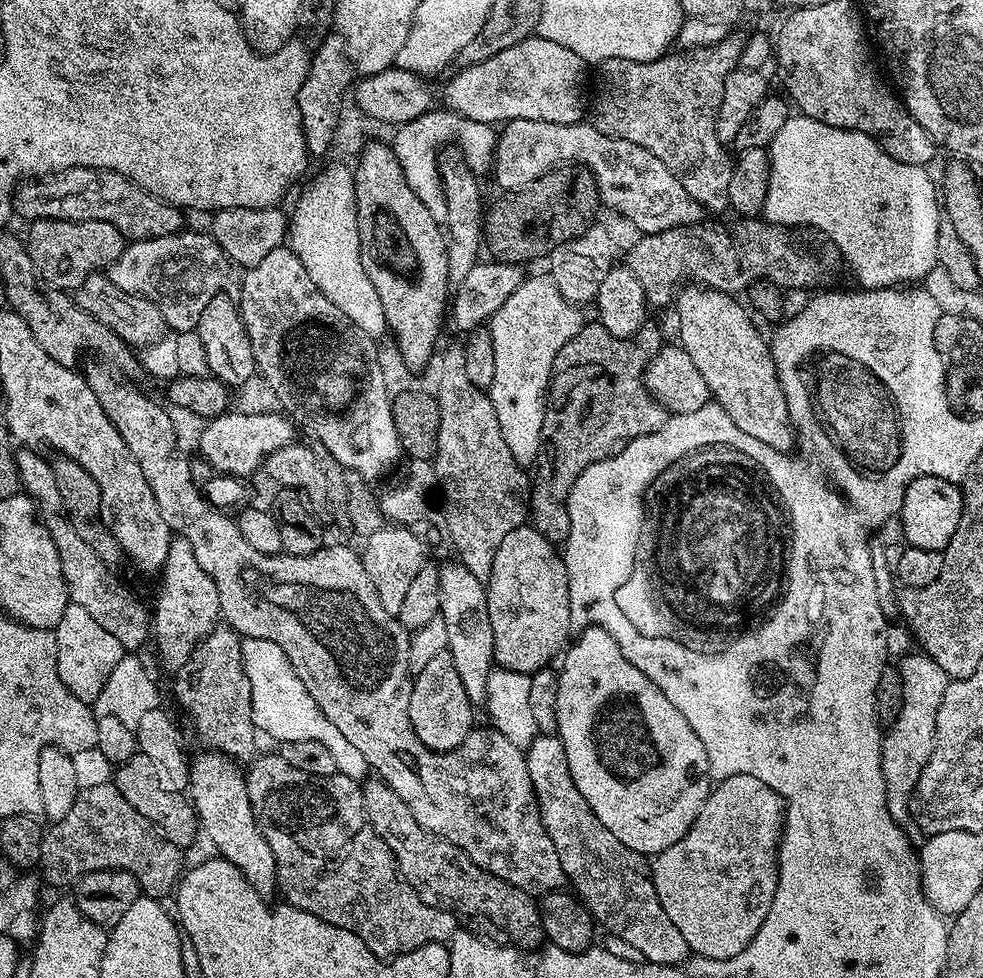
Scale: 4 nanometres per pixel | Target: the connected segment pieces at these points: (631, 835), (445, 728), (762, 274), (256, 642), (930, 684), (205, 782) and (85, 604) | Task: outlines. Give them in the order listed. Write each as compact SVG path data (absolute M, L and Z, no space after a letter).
M583 629L567 645L563 660L564 665L558 668L555 735L566 750L570 778L574 778L578 794L586 798L598 822L602 822L622 846L630 846L630 850L641 852L645 858L654 858L662 850L674 846L674 842L690 830L714 787L706 750L698 734L690 730L690 722L682 718L678 706L622 654L618 642L614 642L606 630Z
M449 652L438 654L421 672L415 673L410 694L410 726L414 726L422 746L435 752L449 752L462 746L474 727L472 712L474 705L466 698L462 678L458 678Z
M744 218L736 223L740 224L734 225L732 232L701 222L641 235L640 241L628 252L626 267L634 270L634 278L642 282L649 305L653 309L667 304L669 307L678 289L688 281L729 294L743 293L746 285L754 280L772 280L782 290L812 290L829 276L829 268L841 263L834 241L815 230L777 226L763 218Z
M254 638L253 640L245 639L240 649L246 678L250 678L252 720L256 723L257 729L263 735L265 732L273 742L282 740L299 742L302 738L322 742L322 746L327 746L330 754L334 754L336 771L339 775L357 782L363 781L370 772L366 758L362 758L362 753L354 750L351 742L346 742L346 737L339 732L338 726L334 726L334 722L327 720L322 710L318 710L318 702L314 702L306 686L302 686L302 678L298 678L282 646L262 638Z
M913 650L904 661L899 661L898 667L902 678L902 710L898 710L898 718L893 724L887 725L882 736L882 778L886 778L886 810L890 818L896 820L913 846L920 846L926 840L926 833L910 818L910 805L914 790L918 786L918 778L932 753L938 722L938 706L942 706L942 694L946 694L950 678L944 673L942 666L934 662L934 658L925 656L919 650Z
M204 750L201 753L197 760L195 757L191 761L188 769L188 788L190 789L192 807L196 809L199 823L202 825L203 835L205 832L212 839L213 846L220 851L217 853L223 859L238 866L238 870L242 870L246 882L250 882L250 886L254 886L254 890L258 890L260 896L271 897L271 892L275 893L278 888L276 863L274 862L274 854L257 825L256 812L252 809L252 799L248 797L248 781L245 773L242 771L241 765L231 756L223 756L221 752L211 750Z
M24 448L15 453L18 466L18 478L21 489L31 498L38 509L38 515L44 521L46 530L54 538L54 546L58 550L58 562L62 562L62 578L68 583L68 599L71 603L82 606L90 618L95 618L109 634L114 634L118 642L126 650L140 650L150 640L150 612L144 604L115 576L113 569L89 544L82 542L81 536L70 526L68 516L62 506L62 493L58 490L58 481L54 479L54 470L46 459Z

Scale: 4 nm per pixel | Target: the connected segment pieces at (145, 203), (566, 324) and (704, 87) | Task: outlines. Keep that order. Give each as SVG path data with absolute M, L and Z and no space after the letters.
M64 166L54 172L41 175L39 179L28 178L15 189L14 212L17 217L25 216L25 221L33 220L101 220L110 222L129 241L148 240L152 236L169 236L181 231L181 209L175 204L167 204L152 192L139 188L133 180L127 180L122 174L110 172L106 168L78 168Z
M529 275L518 286L518 290L514 290L514 294L510 294L510 298L506 298L506 302L502 302L502 306L490 318L490 327L492 329L492 337L494 338L494 382L490 389L492 397L492 405L494 406L494 414L498 414L498 426L502 426L502 438L506 438L506 446L510 450L510 454L514 458L514 462L521 466L532 466L536 463L536 456L540 452L540 445L537 443L537 437L540 433L541 411L544 408L544 401L548 394L548 381L552 378L552 367L554 367L554 358L558 358L558 350L562 350L562 346L566 346L566 342L570 342L570 338L574 338L574 334L578 334L578 330L584 327L585 317L580 317L581 309L569 302L562 296L562 290L558 290L558 286L552 281L551 275L544 276Z
M725 38L716 44L673 51L648 64L630 62L626 58L601 60L598 65L600 77L596 80L596 97L590 100L590 123L607 137L632 142L649 150L702 208L710 212L725 211L729 202L733 161L727 154L727 147L716 134L715 122L718 106L722 102L722 86L741 63L741 49L740 40Z

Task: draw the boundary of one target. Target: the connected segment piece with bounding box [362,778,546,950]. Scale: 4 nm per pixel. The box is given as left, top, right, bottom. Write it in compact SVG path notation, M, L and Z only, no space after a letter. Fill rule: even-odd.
M379 778L363 781L364 809L370 826L386 842L396 860L401 877L426 902L426 906L455 913L469 929L483 934L498 944L510 944L521 950L536 950L545 943L540 905L518 886L484 872L469 860L468 855L443 836L426 830L410 814L410 806L390 790ZM541 943L541 944L540 944ZM540 944L540 945L539 945Z

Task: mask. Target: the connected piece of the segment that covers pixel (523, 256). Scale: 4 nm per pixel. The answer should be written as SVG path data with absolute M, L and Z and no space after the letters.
M565 164L559 168L551 168L546 174L542 174L530 186L508 190L496 205L487 209L484 216L484 239L486 248L493 252L497 261L505 264L523 265L524 260L536 260L539 256L547 257L562 242L570 242L586 230L593 227L596 211L601 211L602 201L600 191L596 185L594 174L589 168L580 164Z

